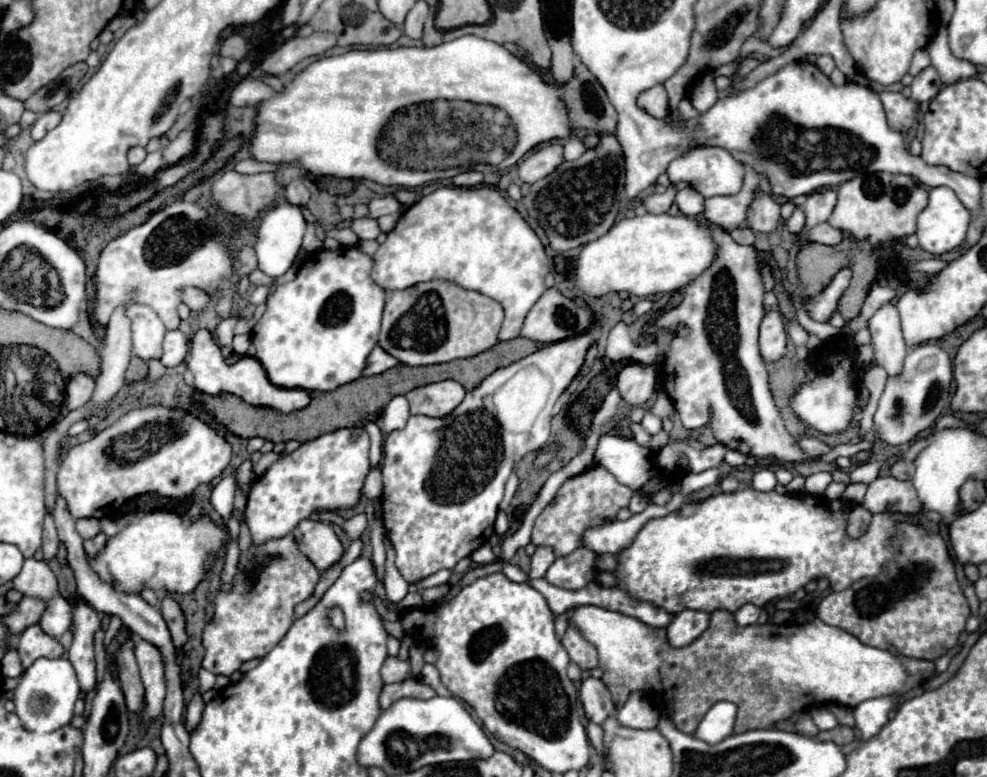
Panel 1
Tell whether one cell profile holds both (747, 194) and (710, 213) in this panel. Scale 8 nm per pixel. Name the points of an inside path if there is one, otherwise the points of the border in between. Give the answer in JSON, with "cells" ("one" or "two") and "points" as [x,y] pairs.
{"cells":"one","points":[[728,202]]}

